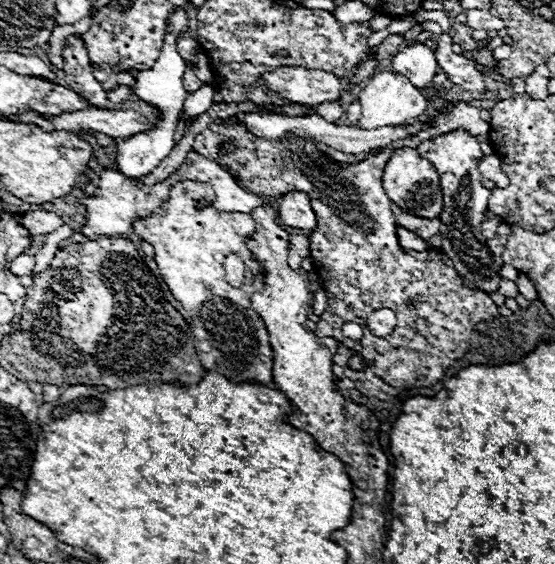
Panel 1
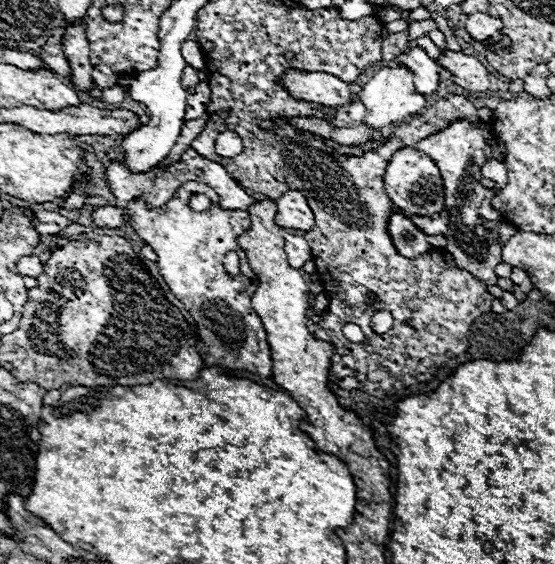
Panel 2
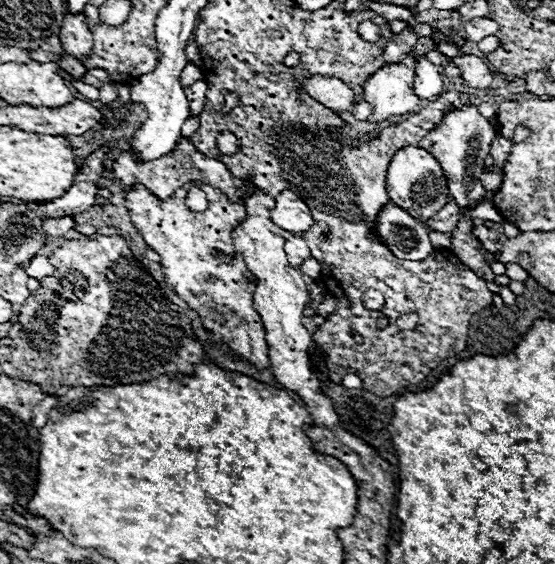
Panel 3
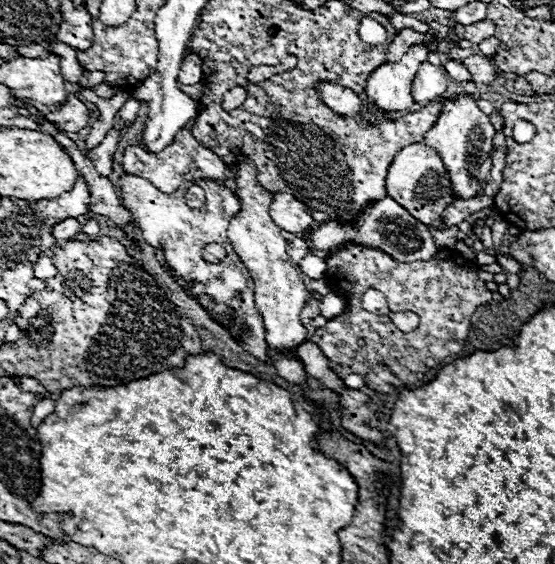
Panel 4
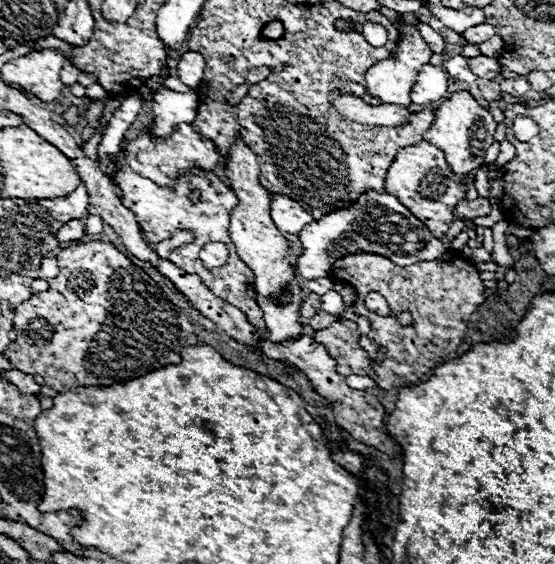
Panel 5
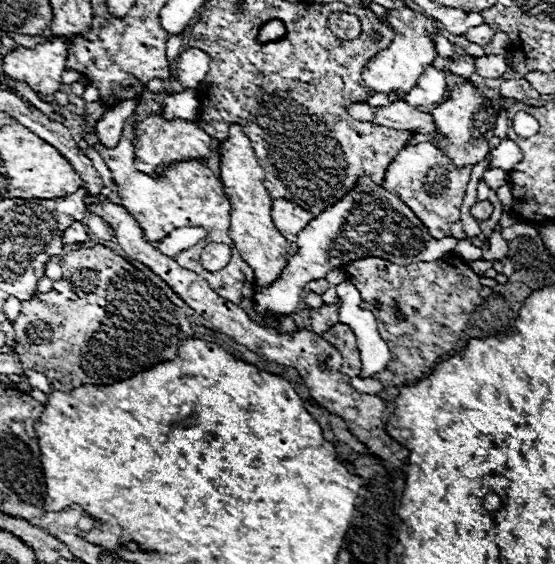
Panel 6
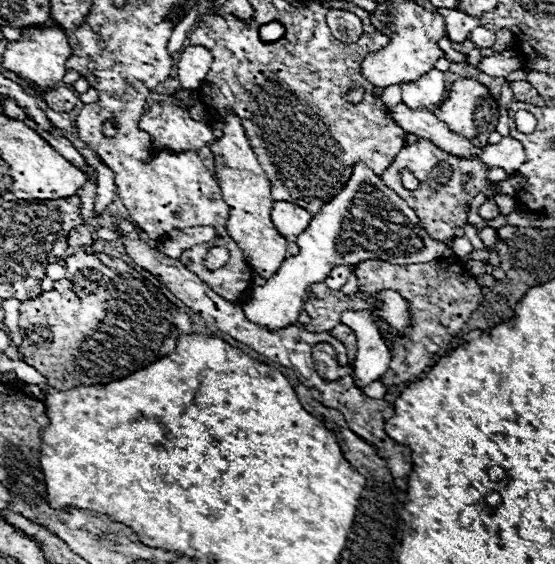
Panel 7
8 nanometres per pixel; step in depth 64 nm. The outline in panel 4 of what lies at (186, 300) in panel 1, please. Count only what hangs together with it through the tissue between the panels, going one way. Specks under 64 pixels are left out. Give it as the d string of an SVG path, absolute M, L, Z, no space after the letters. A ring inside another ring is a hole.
M122 174L122 178L120 178L120 186L122 186L124 206L130 210L136 226L142 230L144 240L152 248L162 248L162 252L166 256L166 266L170 268L172 276L194 282L194 286L182 288L184 294L194 300L202 294L208 294L214 302L224 302L226 306L232 306L232 310L236 310L236 318L240 318L240 322L230 324L226 318L222 318L220 324L238 340L238 344L250 356L258 358L260 362L268 362L268 354L266 354L268 346L264 340L266 330L264 330L262 316L254 304L254 280L252 280L248 268L244 266L244 262L234 252L234 248L226 236L230 218L240 212L240 200L236 198L236 194L230 188L220 186L212 180L184 182L174 194L162 194L148 180L138 178L138 176L126 176L126 174ZM192 184L200 186L206 192L206 204L200 210L188 208L186 200L184 200L184 194ZM208 244L222 244L222 248L228 254L226 260L220 264L206 262L202 258L202 248ZM242 324L248 326L250 332L242 332Z

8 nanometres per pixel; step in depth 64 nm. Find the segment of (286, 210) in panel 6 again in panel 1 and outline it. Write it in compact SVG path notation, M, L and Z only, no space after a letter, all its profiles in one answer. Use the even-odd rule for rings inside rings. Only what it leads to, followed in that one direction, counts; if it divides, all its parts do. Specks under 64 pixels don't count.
M288 192L280 198L278 206L280 224L300 230L314 230L316 228L316 214L310 206L310 198L304 192Z

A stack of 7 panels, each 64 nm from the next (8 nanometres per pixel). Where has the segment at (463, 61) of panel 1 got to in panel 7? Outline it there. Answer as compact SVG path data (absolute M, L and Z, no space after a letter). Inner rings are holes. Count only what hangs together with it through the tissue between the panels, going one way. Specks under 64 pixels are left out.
M494 54L488 58L482 58L482 62L478 64L478 70L482 70L488 76L494 78L506 78L510 72L520 68L520 60L516 56L506 56L506 54Z

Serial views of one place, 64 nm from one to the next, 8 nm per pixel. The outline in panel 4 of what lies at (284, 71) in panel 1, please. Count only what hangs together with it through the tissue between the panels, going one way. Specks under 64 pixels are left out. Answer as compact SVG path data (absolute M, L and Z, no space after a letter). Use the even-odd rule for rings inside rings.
M322 82L322 84L316 84L316 90L320 94L320 100L326 102L326 106L330 110L334 110L336 114L342 114L342 116L356 116L360 114L360 98L356 92L336 84L336 82Z

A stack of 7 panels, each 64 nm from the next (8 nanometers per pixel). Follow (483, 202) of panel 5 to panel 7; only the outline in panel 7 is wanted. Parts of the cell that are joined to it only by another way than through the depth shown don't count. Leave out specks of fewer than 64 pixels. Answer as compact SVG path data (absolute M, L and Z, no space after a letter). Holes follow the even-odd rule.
M486 200L486 202L478 208L478 214L480 214L480 218L484 218L484 220L492 220L492 218L500 216L500 210L498 210L498 206L496 206L494 200Z

